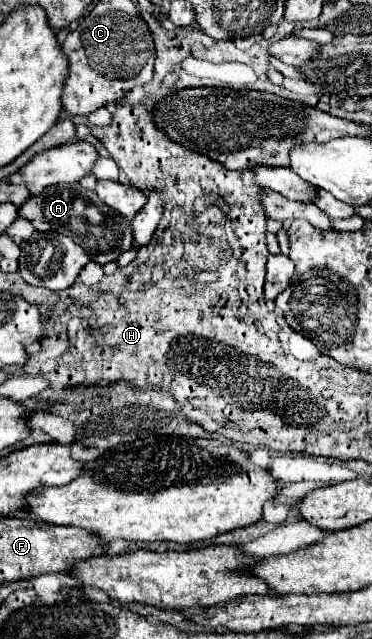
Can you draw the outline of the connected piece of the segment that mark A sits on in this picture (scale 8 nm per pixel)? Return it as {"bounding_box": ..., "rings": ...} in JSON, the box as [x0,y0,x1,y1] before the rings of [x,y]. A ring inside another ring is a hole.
{"bounding_box":[19,183,133,265],"rings":[[[61,183],[43,189],[41,195],[29,197],[27,203],[19,207],[19,215],[29,219],[37,231],[57,231],[75,239],[75,243],[79,243],[99,265],[115,261],[123,251],[133,247],[129,221],[111,211],[111,207],[103,205],[95,191],[83,189],[79,183]]]}

